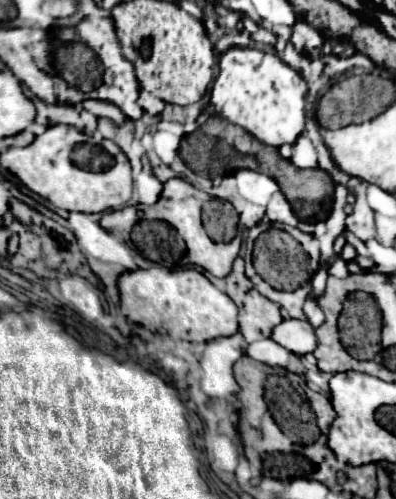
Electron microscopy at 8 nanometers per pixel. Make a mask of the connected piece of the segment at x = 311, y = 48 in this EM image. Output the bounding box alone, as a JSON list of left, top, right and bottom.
[291,21,323,57]

